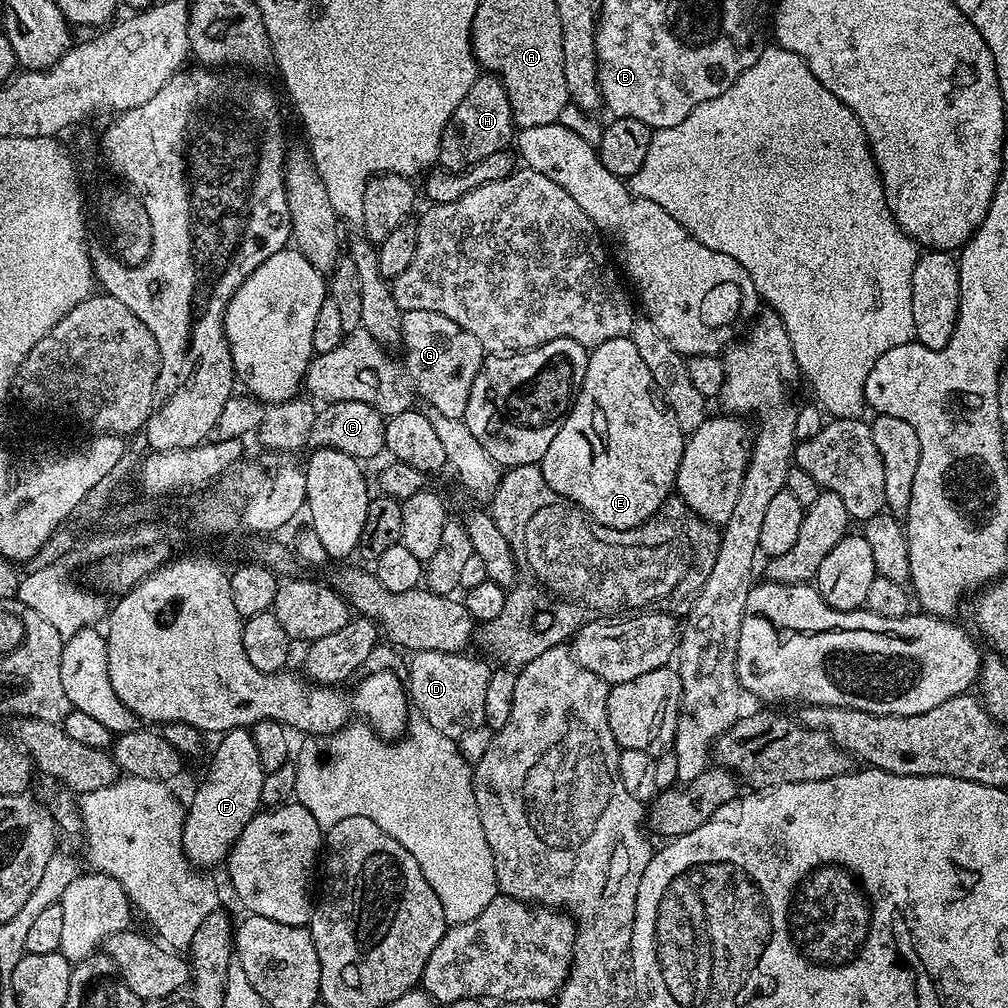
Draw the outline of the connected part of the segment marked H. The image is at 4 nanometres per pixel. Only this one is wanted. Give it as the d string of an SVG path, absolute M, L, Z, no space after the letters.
M491 74L477 75L474 86L466 90L466 98L458 102L458 110L454 110L450 122L446 122L442 130L439 167L450 172L461 172L482 162L482 158L507 149L513 136L512 111L503 82L500 77Z

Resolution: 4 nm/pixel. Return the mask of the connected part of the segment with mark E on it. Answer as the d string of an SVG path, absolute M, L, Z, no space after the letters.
M623 336L602 342L589 351L586 378L580 392L538 467L555 492L578 505L596 523L607 528L630 530L645 524L673 495L685 439L678 418L674 418L672 409L660 399L650 370L646 370L646 362L642 362L634 342Z

